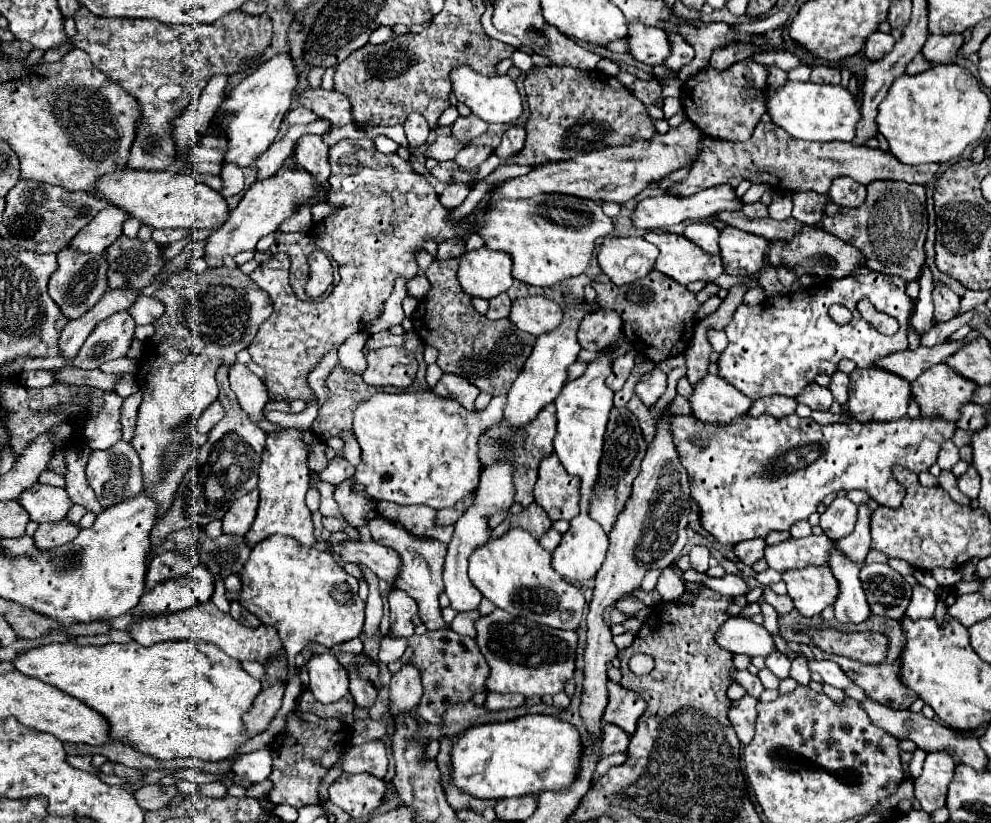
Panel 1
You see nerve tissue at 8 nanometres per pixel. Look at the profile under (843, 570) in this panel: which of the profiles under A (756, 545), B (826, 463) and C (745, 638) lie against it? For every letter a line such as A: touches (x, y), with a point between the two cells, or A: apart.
A: apart
B: apart
C: apart

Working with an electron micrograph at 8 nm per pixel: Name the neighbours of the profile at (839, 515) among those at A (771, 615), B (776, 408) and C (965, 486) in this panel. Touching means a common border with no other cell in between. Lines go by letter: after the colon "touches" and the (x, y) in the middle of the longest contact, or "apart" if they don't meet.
A: apart
B: apart
C: apart

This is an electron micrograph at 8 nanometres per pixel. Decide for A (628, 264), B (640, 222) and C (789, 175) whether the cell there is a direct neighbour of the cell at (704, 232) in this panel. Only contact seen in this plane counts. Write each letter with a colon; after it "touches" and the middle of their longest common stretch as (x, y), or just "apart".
A: apart
B: touches (695, 220)
C: apart

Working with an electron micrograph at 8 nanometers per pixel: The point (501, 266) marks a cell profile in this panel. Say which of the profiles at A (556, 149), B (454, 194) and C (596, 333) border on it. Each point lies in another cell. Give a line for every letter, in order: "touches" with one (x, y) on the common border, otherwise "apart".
A: apart
B: apart
C: apart

